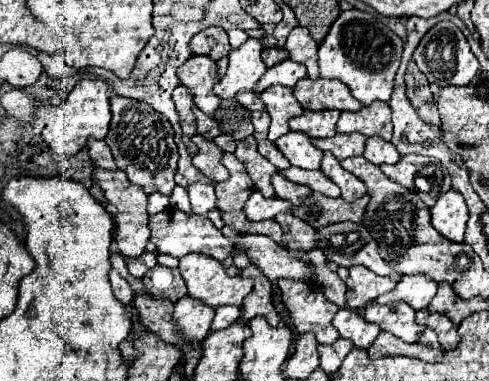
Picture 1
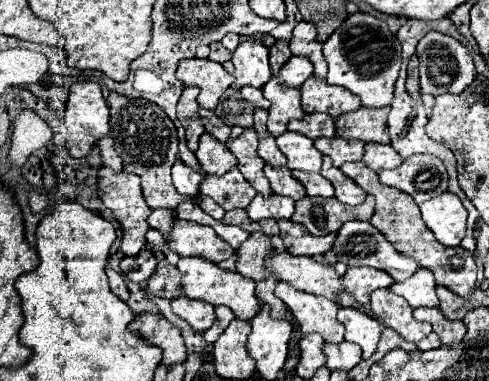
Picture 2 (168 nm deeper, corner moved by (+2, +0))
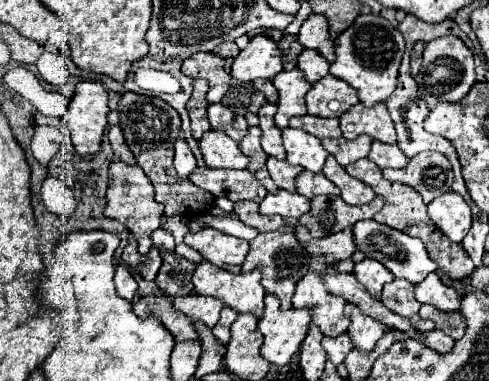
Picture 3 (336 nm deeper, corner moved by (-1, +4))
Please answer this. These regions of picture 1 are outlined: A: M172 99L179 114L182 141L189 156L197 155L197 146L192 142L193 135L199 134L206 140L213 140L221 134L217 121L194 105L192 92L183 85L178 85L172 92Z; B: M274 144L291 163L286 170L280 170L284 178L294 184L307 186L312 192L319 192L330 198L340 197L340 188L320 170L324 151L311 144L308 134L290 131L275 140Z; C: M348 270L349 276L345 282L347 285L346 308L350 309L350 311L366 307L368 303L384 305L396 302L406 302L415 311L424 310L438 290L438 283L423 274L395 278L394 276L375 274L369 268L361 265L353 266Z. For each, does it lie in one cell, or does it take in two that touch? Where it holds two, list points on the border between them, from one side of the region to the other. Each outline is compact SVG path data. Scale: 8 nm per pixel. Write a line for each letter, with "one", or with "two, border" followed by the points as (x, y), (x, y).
A: two, border (194, 105), (191, 110), (194, 116), (196, 133)
B: two, border (291, 166), (294, 165), (304, 169), (319, 169)
C: two, border (397, 278), (394, 286), (389, 291), (375, 297), (370, 302)

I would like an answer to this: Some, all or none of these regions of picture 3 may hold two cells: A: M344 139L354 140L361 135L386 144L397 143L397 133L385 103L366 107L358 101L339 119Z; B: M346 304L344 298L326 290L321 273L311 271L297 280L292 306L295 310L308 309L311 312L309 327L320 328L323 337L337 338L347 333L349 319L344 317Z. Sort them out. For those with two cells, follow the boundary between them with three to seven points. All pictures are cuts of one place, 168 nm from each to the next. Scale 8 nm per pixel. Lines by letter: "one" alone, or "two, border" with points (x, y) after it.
A: one
B: one

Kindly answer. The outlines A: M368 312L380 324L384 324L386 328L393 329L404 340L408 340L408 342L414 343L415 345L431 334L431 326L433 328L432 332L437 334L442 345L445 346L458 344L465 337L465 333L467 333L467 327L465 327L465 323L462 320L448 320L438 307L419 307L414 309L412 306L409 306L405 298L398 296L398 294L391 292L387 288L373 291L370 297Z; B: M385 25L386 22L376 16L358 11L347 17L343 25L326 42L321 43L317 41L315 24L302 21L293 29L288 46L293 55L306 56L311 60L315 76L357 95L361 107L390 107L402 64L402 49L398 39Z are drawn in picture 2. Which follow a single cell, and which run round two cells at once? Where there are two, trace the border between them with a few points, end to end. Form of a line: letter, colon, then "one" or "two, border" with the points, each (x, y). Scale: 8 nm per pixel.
A: two, border (414, 309), (412, 315), (418, 321), (427, 321), (431, 325)
B: two, border (323, 43), (321, 50), (327, 62), (325, 78)

